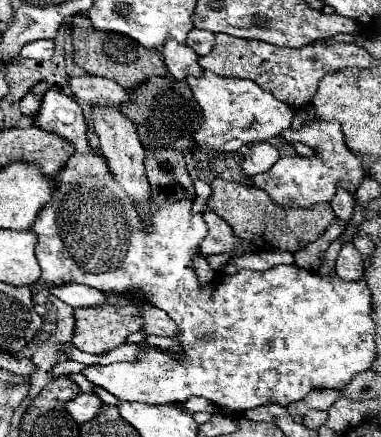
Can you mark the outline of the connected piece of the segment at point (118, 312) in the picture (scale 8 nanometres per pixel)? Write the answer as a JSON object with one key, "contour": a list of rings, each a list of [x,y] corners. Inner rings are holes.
{"contour":[[[108,294],[108,296],[116,302],[116,306],[94,306],[94,308],[74,310],[76,328],[74,328],[72,344],[78,350],[90,352],[90,354],[102,354],[106,350],[118,348],[132,332],[140,332],[142,322],[140,322],[138,310],[130,302],[132,298],[130,296],[114,296],[114,294]]]}

